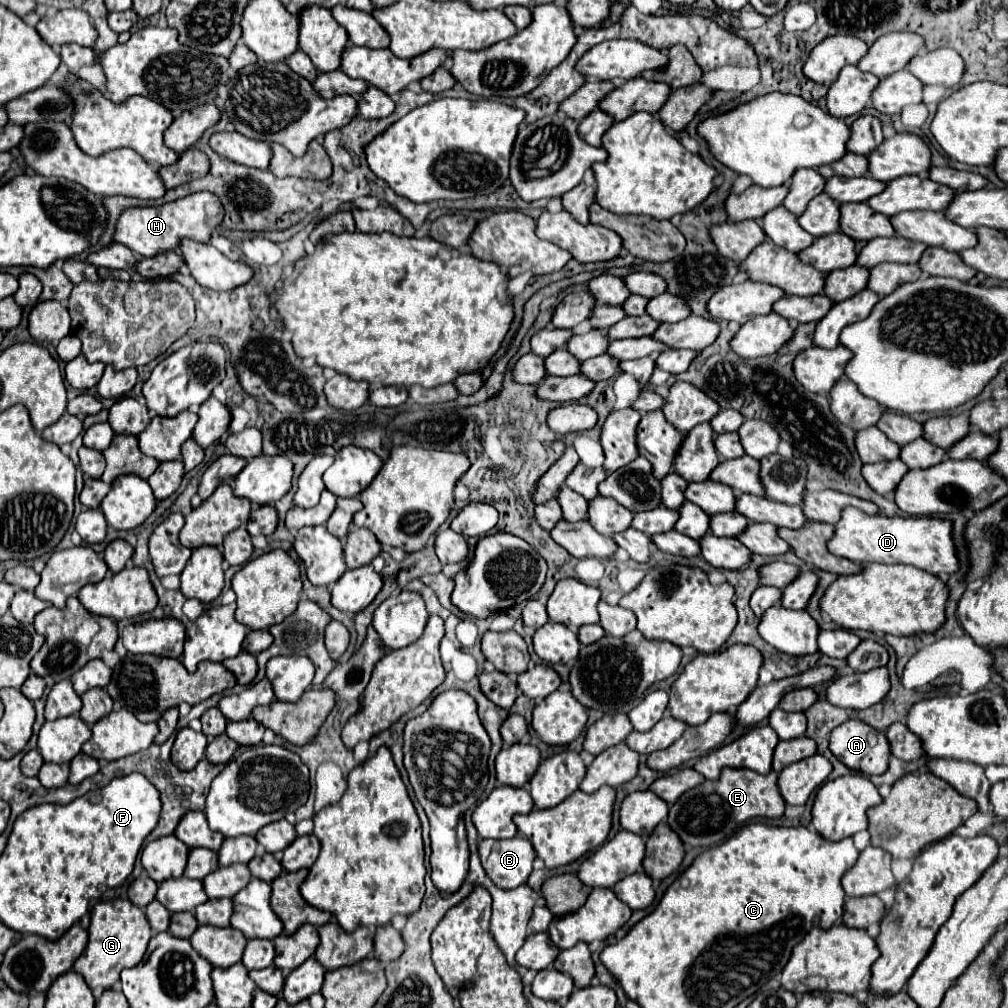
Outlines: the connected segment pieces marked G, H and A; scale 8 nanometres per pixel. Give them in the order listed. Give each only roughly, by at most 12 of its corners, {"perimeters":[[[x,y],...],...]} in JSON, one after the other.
{"perimeters":[[[129,900],[97,902],[73,970],[113,988],[153,932]],[[211,192],[129,208],[115,242],[143,258],[209,244],[225,216]],[[851,720],[831,732],[831,752],[867,776],[889,766],[889,742]]]}

